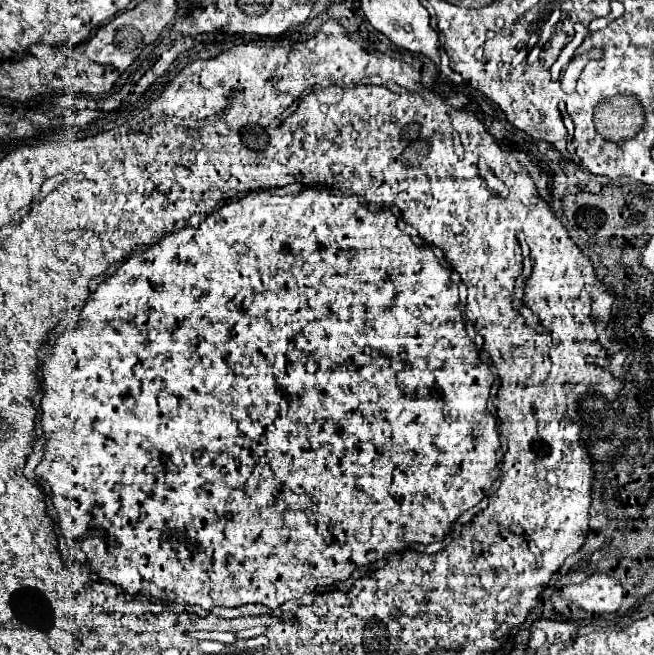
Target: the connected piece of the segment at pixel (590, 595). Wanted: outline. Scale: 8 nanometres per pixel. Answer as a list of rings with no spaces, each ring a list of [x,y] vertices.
[[[596,572],[580,584],[562,588],[562,594],[590,612],[616,612],[624,596],[618,580],[604,572]]]

